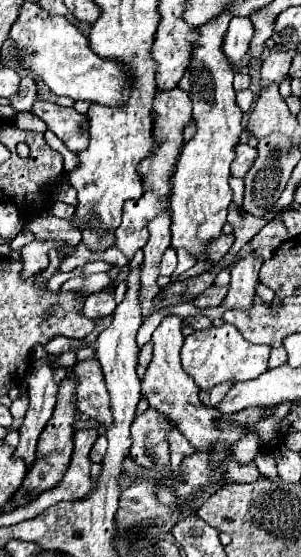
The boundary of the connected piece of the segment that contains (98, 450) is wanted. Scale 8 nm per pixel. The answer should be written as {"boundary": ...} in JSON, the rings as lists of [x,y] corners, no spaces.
{"boundary":[[[102,434],[102,436],[98,436],[98,440],[96,440],[96,444],[92,446],[92,452],[90,452],[90,460],[92,460],[92,462],[102,462],[102,460],[104,460],[106,444],[108,444],[106,436],[104,436],[104,434]]]}

